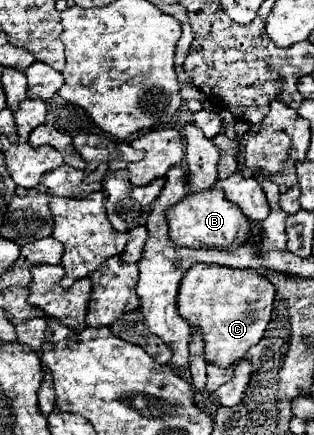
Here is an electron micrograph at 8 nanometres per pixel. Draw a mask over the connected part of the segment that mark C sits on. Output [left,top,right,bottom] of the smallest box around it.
[178,265,274,367]

